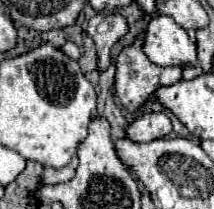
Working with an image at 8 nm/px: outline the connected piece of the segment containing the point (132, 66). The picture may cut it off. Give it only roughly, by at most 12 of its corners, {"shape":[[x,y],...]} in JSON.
{"shape":[[142,41],[116,59],[116,95],[136,111],[160,85],[182,79],[182,65],[148,61]]}

